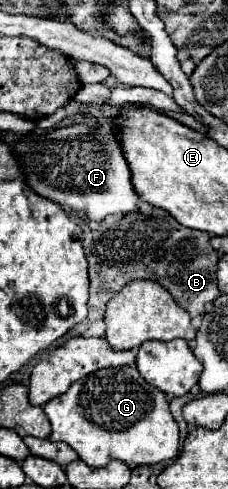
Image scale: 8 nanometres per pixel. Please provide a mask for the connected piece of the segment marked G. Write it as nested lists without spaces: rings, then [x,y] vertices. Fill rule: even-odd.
[[[137,367],[99,369],[75,381],[63,395],[43,407],[53,425],[51,441],[71,445],[89,467],[103,467],[113,459],[127,465],[171,461],[179,453],[179,427],[171,417],[167,397],[143,383]]]

